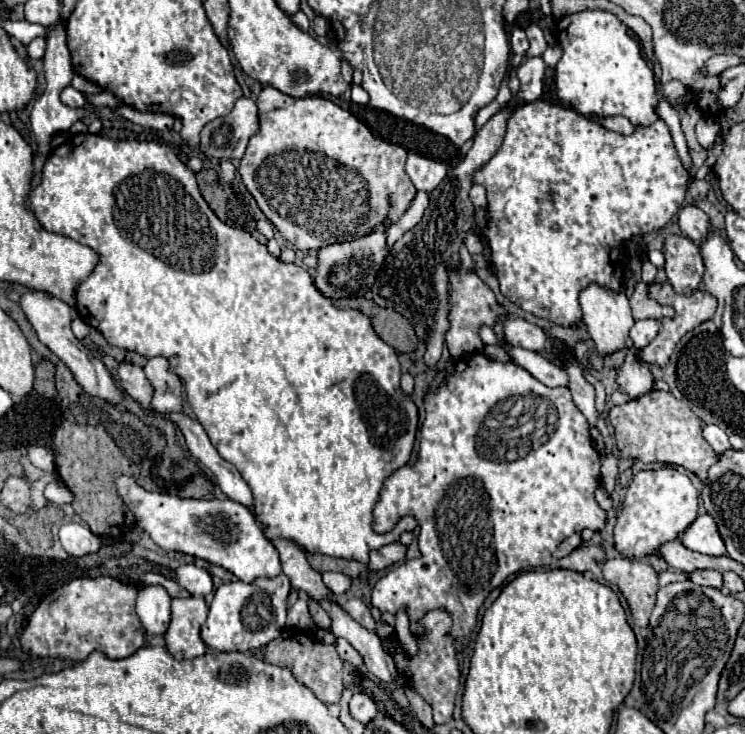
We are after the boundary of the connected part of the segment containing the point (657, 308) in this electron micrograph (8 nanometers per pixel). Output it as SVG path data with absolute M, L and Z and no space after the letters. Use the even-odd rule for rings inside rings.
M638 281L632 293L632 317L638 319L660 319L660 317L674 317L674 309L672 307L662 307L656 301L652 301L648 297L648 285Z

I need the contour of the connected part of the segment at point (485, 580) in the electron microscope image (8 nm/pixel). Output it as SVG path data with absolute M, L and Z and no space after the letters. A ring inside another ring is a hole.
M482 353L470 355L466 359L462 359L455 363L454 371L446 375L445 383L442 383L434 393L428 393L424 397L424 409L426 409L426 419L424 425L420 429L420 453L418 453L418 461L414 465L406 465L398 471L394 471L394 475L390 475L382 487L382 495L380 501L374 509L374 531L378 533L386 533L390 531L390 527L402 517L402 515L414 515L418 525L420 525L420 555L419 558L404 562L399 566L391 568L384 577L378 579L378 583L372 589L372 605L380 609L380 613L392 613L396 615L400 609L408 611L410 617L410 631L414 637L420 637L424 633L422 629L422 617L432 611L432 609L444 609L446 613L452 615L452 629L450 635L454 639L456 651L462 651L468 645L468 637L476 627L476 619L478 619L478 609L482 607L484 599L490 595L492 589L496 589L498 585L502 585L506 581L508 575L518 573L522 569L528 567L548 567L550 565L550 557L556 551L556 547L570 535L580 533L582 529L592 529L592 531L600 531L606 525L606 511L598 507L596 499L594 499L594 491L600 485L600 453L592 447L592 439L590 439L590 425L586 423L586 417L582 415L582 411L574 405L572 395L566 387L556 387L550 389L544 383L540 383L538 379L534 379L526 369L518 367L516 363L498 363L494 359L488 359Z

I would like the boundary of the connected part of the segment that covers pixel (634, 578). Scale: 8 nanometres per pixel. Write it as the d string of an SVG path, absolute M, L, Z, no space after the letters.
M618 555L604 563L602 573L604 579L618 585L618 589L626 597L634 625L646 627L658 591L658 573L654 571L654 567L642 563L640 559Z

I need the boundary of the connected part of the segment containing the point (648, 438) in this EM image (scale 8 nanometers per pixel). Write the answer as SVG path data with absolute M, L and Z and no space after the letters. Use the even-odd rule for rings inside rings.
M650 391L638 399L632 399L624 405L614 405L608 411L610 425L614 427L616 447L622 459L638 459L642 463L670 463L680 465L702 481L710 465L718 461L718 455L702 437L702 421L696 417L690 407L674 399L672 393Z

